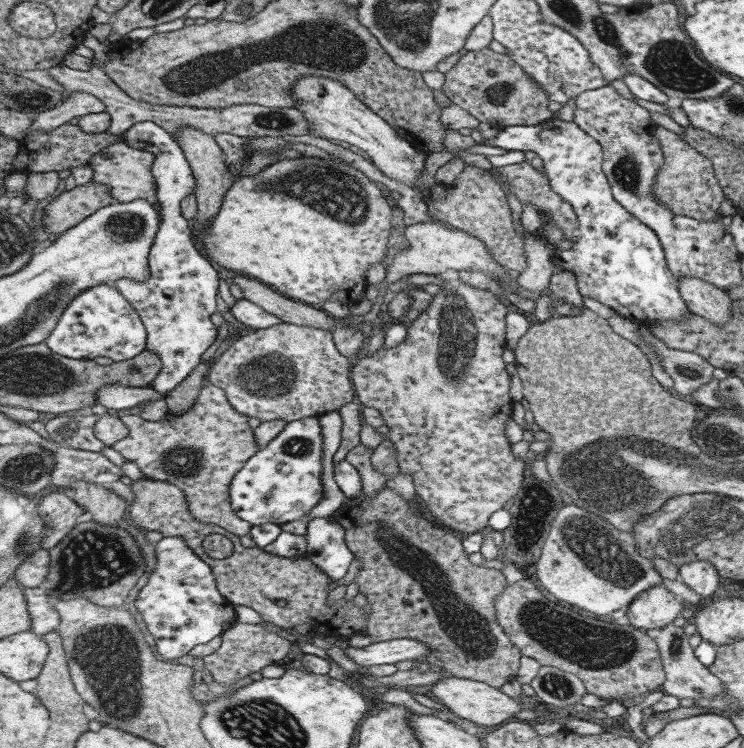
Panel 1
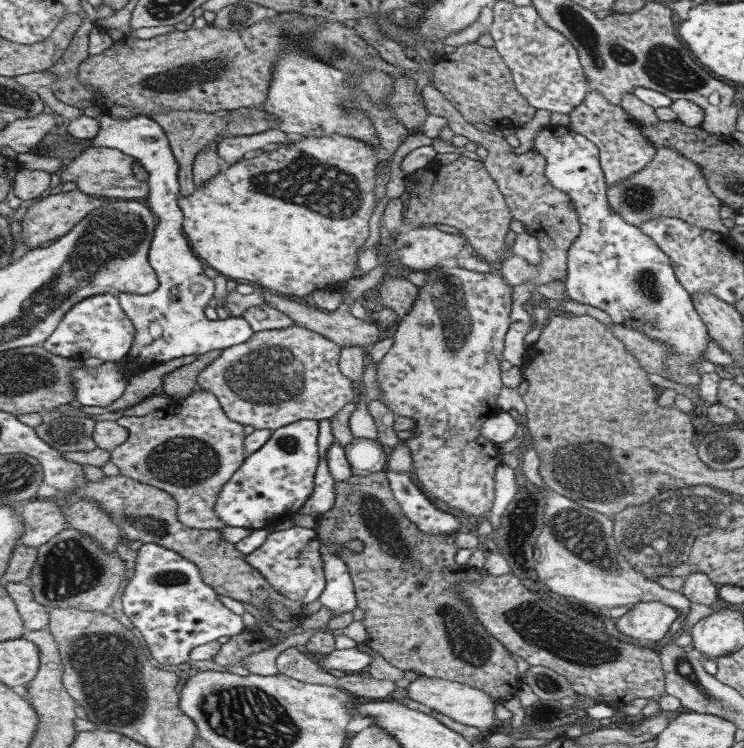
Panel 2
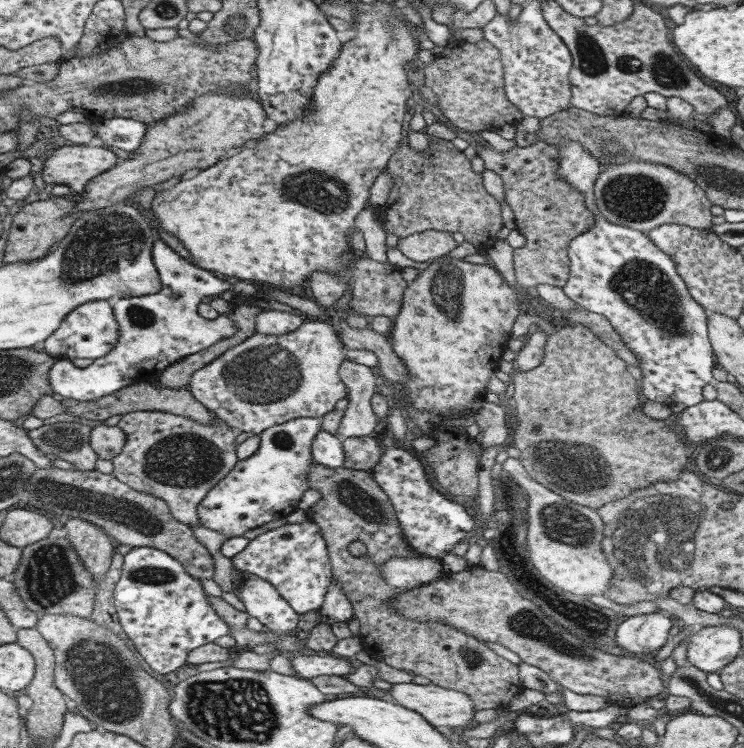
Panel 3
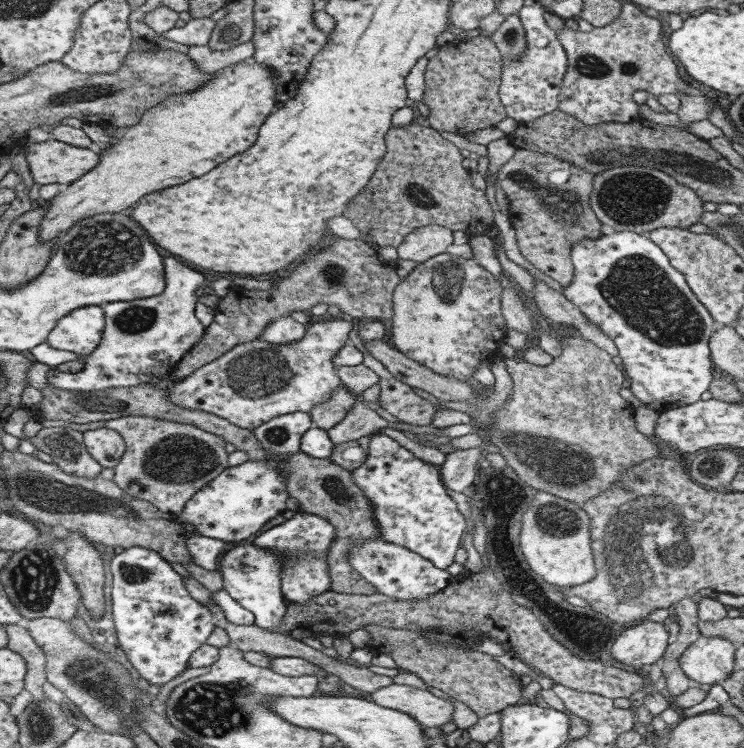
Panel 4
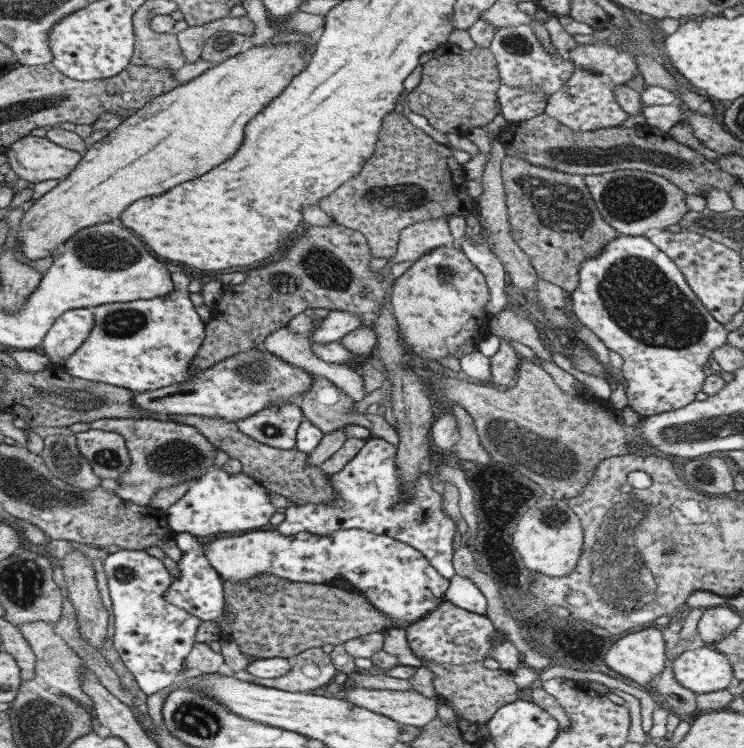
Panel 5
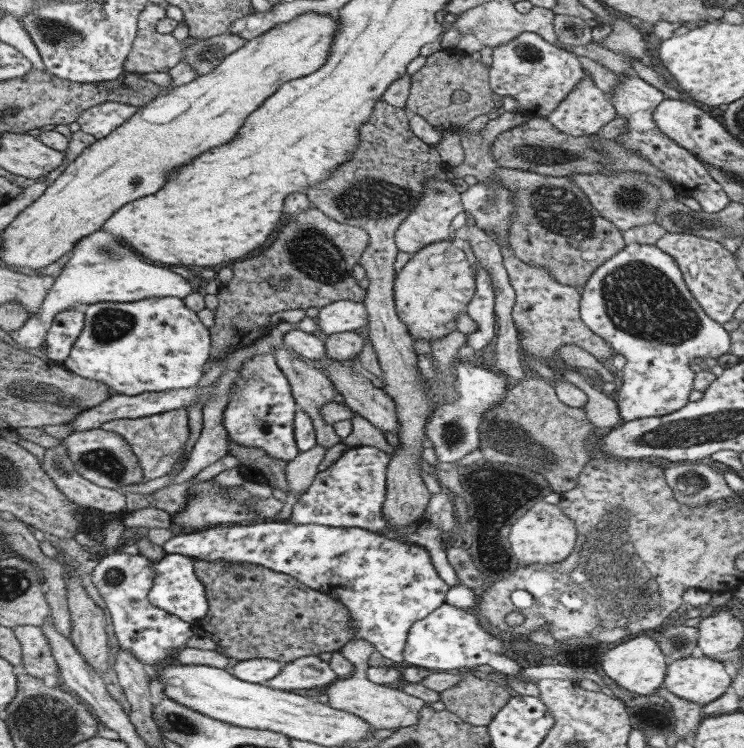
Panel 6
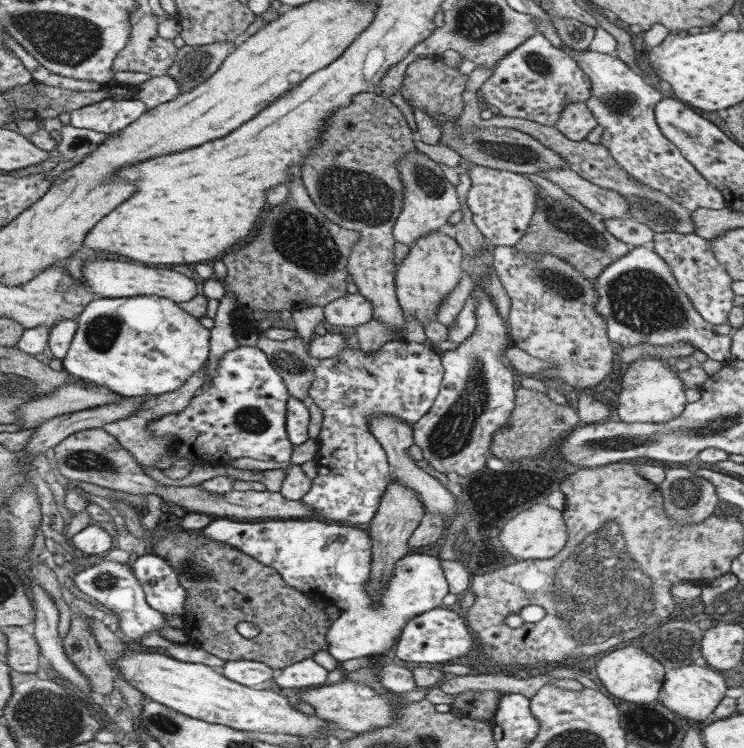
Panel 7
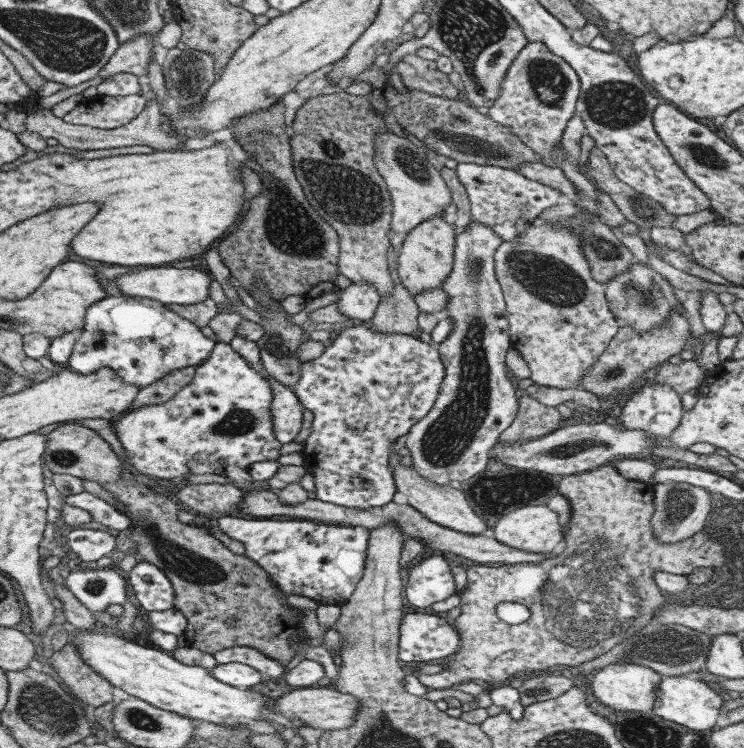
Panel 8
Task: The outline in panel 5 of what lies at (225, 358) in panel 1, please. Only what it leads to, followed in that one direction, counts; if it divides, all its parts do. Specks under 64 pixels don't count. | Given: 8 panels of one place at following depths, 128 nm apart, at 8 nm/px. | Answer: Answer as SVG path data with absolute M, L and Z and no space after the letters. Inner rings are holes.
M329 310L329 314L322 318L317 330L309 337L308 343L321 345L338 342L345 334L359 328L361 319L347 310ZM261 347L249 349L227 357L225 360L192 372L183 382L142 393L135 393L133 405L147 413L170 415L199 415L218 417L235 423L257 410L277 404L299 404L303 392L311 388L313 374L301 367L283 361L281 357Z

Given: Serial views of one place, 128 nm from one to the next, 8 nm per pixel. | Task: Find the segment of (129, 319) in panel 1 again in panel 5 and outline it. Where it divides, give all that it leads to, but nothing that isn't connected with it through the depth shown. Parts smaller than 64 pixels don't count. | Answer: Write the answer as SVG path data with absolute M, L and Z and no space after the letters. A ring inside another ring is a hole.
M88 307L66 310L55 318L39 348L51 363L61 364L67 355L83 345L93 326L93 313Z

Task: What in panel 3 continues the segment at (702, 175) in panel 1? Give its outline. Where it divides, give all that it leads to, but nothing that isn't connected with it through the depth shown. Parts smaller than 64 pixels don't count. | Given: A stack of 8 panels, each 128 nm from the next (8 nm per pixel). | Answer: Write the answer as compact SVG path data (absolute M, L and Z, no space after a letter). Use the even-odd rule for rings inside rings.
M635 161L611 164L600 170L593 182L596 210L610 224L645 233L665 224L679 224L693 229L712 228L712 203L703 189L689 177L667 165Z

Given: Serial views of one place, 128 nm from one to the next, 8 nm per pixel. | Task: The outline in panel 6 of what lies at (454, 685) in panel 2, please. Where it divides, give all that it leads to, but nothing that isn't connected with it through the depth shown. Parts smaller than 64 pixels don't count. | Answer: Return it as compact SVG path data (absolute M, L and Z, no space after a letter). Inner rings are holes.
M361 637L348 640L341 648L340 653L351 660L357 661L353 673L343 680L335 680L326 687L323 692L327 695L327 705L336 710L343 710L348 714L355 714L361 718L368 726L375 729L387 728L387 730L403 729L414 726L420 718L420 712L427 706L423 700L408 696L395 689L393 686L379 686L372 684L365 675L366 661L369 654L373 652L373 645Z

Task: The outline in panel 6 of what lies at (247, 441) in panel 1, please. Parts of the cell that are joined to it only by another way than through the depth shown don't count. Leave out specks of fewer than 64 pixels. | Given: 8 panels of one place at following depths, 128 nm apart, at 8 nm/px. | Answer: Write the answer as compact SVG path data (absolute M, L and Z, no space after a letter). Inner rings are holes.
M185 408L169 410L169 412L161 414L151 414L151 416L143 418L119 418L103 422L99 428L107 432L115 432L123 437L131 452L137 457L145 482L175 473L177 468L181 466L181 458L185 458L183 448L185 448L185 442L189 440Z

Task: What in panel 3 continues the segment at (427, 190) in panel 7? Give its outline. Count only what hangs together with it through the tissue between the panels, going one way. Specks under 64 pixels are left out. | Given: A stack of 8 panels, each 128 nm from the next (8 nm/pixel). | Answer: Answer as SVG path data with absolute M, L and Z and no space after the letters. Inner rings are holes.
M425 230L416 234L398 238L396 248L407 259L418 263L443 257L456 248L456 243L449 233L437 230Z

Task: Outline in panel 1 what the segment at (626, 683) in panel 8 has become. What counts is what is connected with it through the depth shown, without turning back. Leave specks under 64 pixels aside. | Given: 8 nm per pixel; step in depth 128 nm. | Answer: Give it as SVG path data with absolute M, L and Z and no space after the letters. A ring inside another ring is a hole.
M655 585L639 593L625 608L627 624L639 630L657 628L669 624L683 610L673 594L663 585Z

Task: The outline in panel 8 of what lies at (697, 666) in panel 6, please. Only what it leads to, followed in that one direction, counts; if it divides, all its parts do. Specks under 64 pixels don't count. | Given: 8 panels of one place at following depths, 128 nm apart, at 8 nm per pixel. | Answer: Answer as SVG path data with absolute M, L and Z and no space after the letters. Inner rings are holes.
M683 675L661 680L656 691L655 705L651 710L657 718L663 718L664 721L679 724L693 731L703 732L705 729L712 730L722 703L721 696L711 690L703 680L698 680L691 675Z

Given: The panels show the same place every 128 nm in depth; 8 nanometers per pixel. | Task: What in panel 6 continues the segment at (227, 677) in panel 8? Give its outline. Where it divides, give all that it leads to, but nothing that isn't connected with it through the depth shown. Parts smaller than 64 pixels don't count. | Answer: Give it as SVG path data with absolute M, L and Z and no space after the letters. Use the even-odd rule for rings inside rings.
M267 657L251 658L231 664L233 677L251 684L261 684L274 678L284 663L275 662Z

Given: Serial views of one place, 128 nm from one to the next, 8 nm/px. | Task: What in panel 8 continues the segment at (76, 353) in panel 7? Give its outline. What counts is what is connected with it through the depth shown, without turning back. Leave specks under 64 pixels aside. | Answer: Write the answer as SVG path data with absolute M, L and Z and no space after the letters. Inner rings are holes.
M107 295L87 307L79 337L75 340L71 356L64 367L79 374L91 374L103 368L111 369L121 381L141 389L157 382L165 374L171 374L173 370L195 367L211 354L214 344L212 337L203 336L195 324L168 310L159 301L145 297Z

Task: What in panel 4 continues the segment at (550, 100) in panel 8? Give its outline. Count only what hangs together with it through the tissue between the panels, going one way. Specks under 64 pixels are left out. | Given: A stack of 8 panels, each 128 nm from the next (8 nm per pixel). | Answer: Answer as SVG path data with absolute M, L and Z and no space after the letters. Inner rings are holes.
M517 14L505 16L490 38L499 49L501 58L519 57L527 47L522 24Z

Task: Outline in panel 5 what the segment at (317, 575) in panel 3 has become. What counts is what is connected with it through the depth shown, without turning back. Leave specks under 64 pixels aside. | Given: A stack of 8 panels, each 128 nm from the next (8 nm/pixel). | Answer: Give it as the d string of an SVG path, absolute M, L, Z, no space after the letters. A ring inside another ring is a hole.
M368 438L361 450L341 468L340 472L329 475L330 484L335 489L335 500L331 504L305 504L303 506L292 505L285 509L284 520L273 529L279 534L293 536L298 532L308 532L319 536L327 536L335 530L361 529L367 532L394 538L419 550L427 559L427 562L443 576L450 579L454 575L451 558L453 556L453 534L455 534L455 521L445 514L441 507L441 495L433 491L431 487L435 481L432 471L420 474L411 488L401 487L400 472L395 465L395 445L385 442L383 438Z

